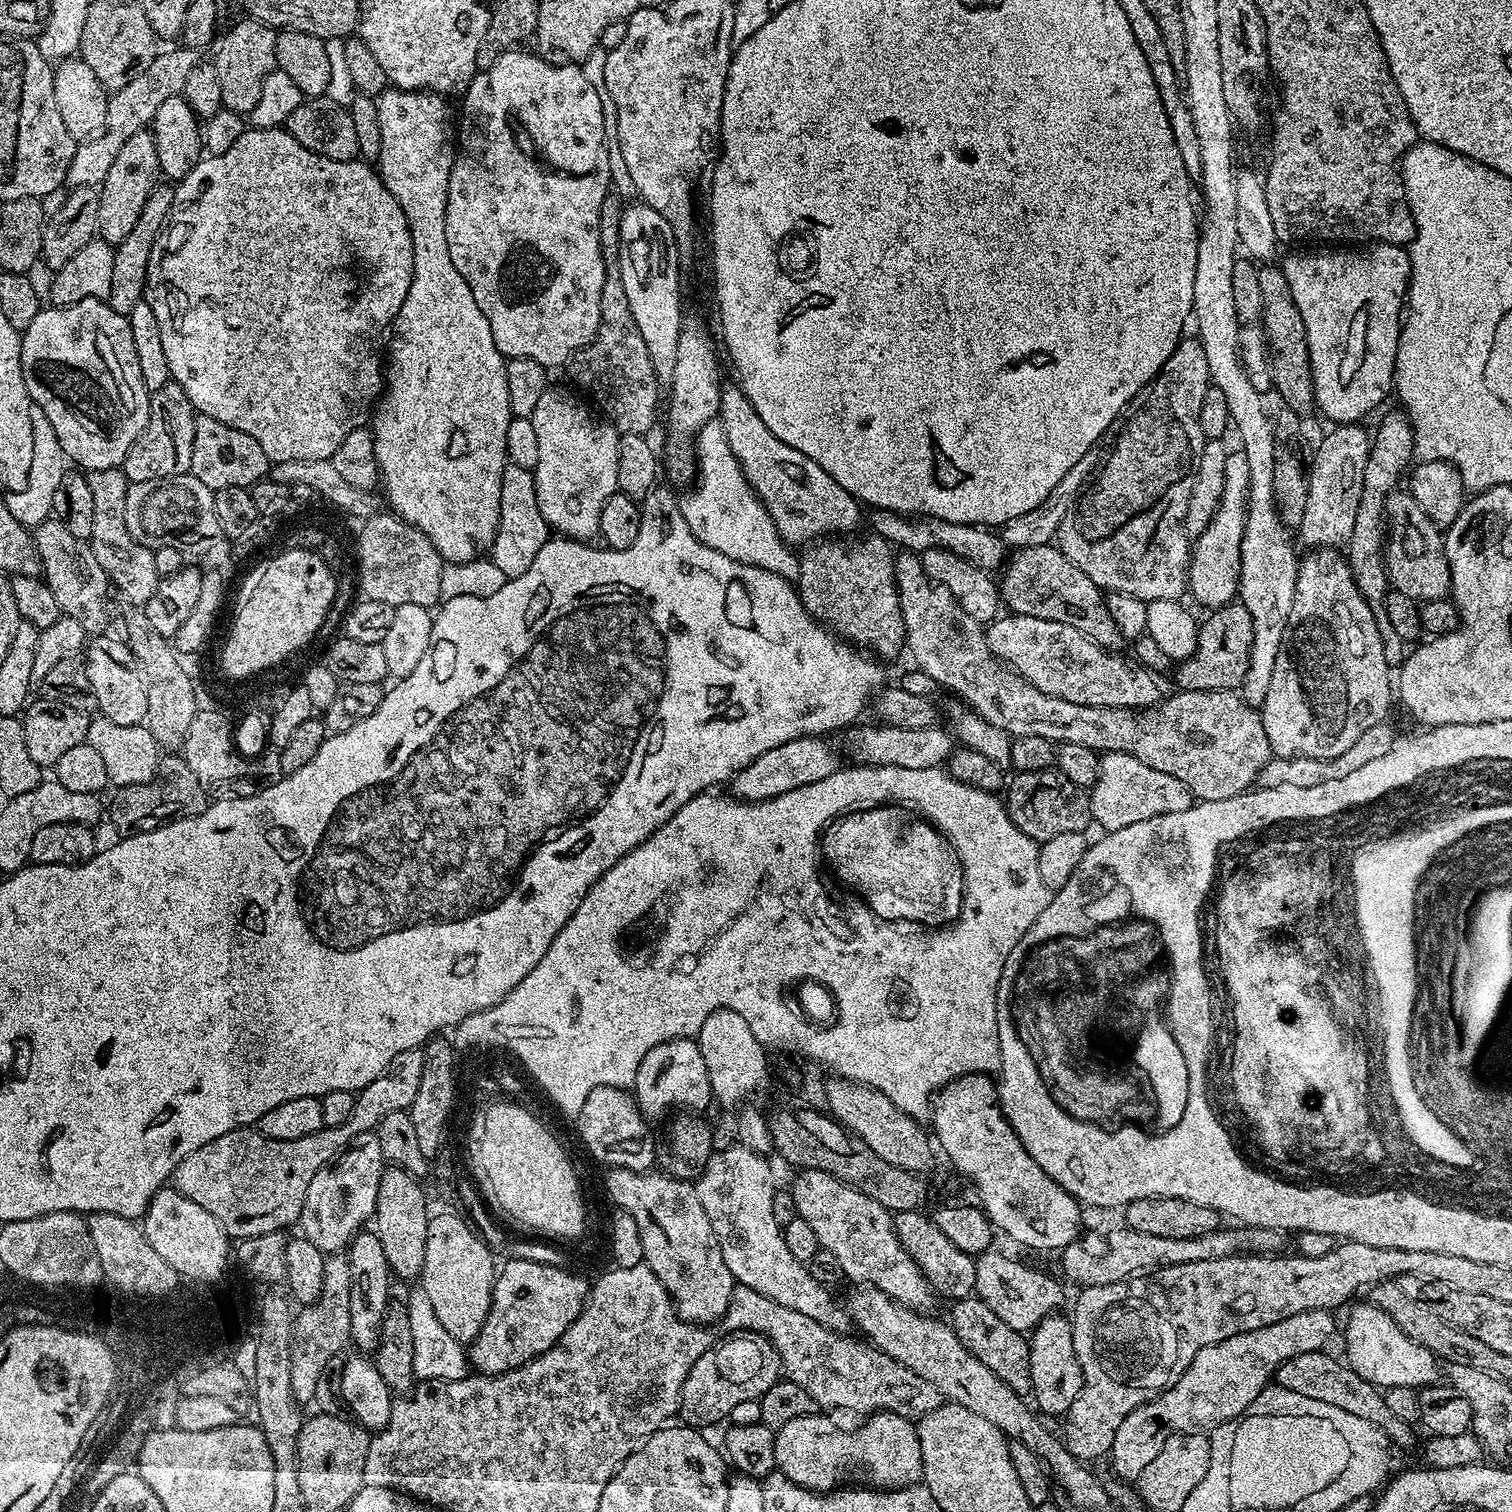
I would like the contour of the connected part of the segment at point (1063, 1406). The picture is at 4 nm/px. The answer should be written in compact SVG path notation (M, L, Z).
M1053 1314L1042 1318L1030 1333L1028 1349L1032 1379L1031 1395L1036 1396L1035 1407L1041 1413L1049 1412L1052 1416L1063 1417L1070 1410L1070 1406L1074 1406L1074 1398L1078 1398L1084 1385L1082 1366L1074 1348L1071 1319L1064 1314Z

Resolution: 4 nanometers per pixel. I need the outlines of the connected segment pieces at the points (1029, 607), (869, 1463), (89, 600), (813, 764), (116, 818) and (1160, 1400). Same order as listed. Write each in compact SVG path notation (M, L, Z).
M1043 544L1017 549L1009 557L1003 572L1004 576L998 584L1001 601L1013 615L1020 613L1063 622L1082 631L1104 651L1122 650L1120 648L1126 643L1126 638L1109 614L1103 591L1091 581L1088 574L1083 573L1070 558L1066 558L1059 547Z
M877 1412L865 1419L857 1432L847 1432L835 1424L828 1414L794 1418L786 1426L775 1429L776 1467L787 1480L811 1488L813 1492L831 1492L843 1476L861 1472L874 1488L905 1488L923 1477L922 1450L918 1446L916 1424L909 1417L893 1412Z
M55 518L35 525L32 541L35 542L36 552L40 556L42 579L50 586L61 613L74 618L74 622L78 622L78 626L82 626L89 637L95 638L107 633L110 583L106 571L102 570L100 563L94 558L89 541L74 538L74 534L66 530L61 520Z
M803 736L782 742L782 746L766 750L766 754L758 754L750 766L732 777L731 795L737 800L769 800L778 798L778 794L790 794L790 790L810 786L810 782L822 782L822 778L830 778L830 774L840 771L842 761L839 750L828 740L831 739L824 736Z
M161 755L154 778L134 786L116 788L113 791L112 805L107 805L106 816L112 819L120 834L149 832L169 824L171 820L185 820L206 811L210 803L209 793L202 790L202 782L186 766L183 755Z
M1329 1309L1306 1310L1302 1314L1294 1314L1294 1318L1282 1318L1282 1322L1274 1322L1270 1326L1262 1326L1258 1330L1246 1330L1246 1334L1234 1334L1234 1338L1222 1338L1222 1342L1214 1342L1203 1350L1194 1354L1194 1362L1190 1362L1188 1369L1166 1391L1147 1400L1130 1414L1126 1414L1126 1422L1118 1426L1114 1434L1114 1442L1110 1453L1112 1468L1117 1472L1119 1479L1124 1482L1139 1481L1142 1470L1154 1462L1154 1457L1160 1453L1164 1441L1169 1436L1198 1436L1211 1434L1221 1428L1226 1422L1236 1420L1247 1408L1252 1405L1254 1398L1262 1394L1264 1388L1273 1383L1278 1366L1290 1358L1298 1358L1298 1354L1319 1352L1332 1335L1337 1335L1338 1324Z

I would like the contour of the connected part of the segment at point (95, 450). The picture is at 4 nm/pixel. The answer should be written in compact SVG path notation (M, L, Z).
M82 298L82 302L73 304L61 304L59 306L44 306L38 314L34 314L34 322L22 329L20 337L20 361L22 362L22 378L26 382L28 397L33 405L46 414L50 426L54 426L54 434L58 434L58 442L62 446L65 457L72 460L73 465L81 469L92 471L110 470L120 468L123 465L127 452L134 446L135 440L147 426L147 418L150 414L150 393L142 382L142 370L138 370L138 354L134 351L134 334L130 334L130 322L126 316L118 314L108 303L94 298Z

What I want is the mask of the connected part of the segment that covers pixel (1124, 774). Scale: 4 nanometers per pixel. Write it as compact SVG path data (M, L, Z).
M1128 752L1101 755L1098 782L1090 790L1090 799L1093 821L1100 823L1104 832L1122 830L1122 826L1134 826L1134 822L1146 822L1146 818L1162 814L1178 814L1194 803L1192 792L1178 778L1146 766L1146 762L1138 762Z

